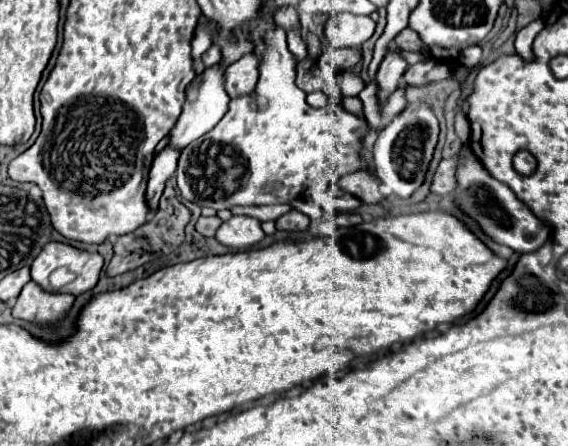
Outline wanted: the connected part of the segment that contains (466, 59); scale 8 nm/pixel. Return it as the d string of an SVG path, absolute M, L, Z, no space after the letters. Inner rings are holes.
M477 45L463 49L463 51L461 51L461 57L459 57L461 65L465 65L465 67L473 67L473 65L477 65L479 59L481 59L481 47L477 47Z

